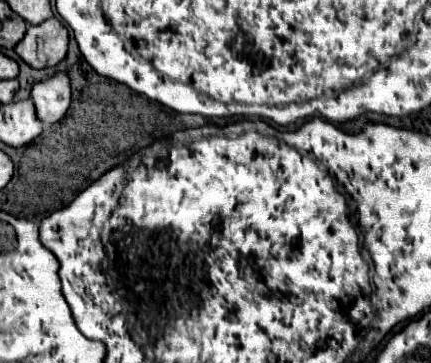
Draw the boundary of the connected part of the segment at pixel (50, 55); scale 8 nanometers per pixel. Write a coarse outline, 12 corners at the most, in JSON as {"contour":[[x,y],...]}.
{"contour":[[53,17],[29,25],[17,55],[35,69],[55,67],[69,33]]}

